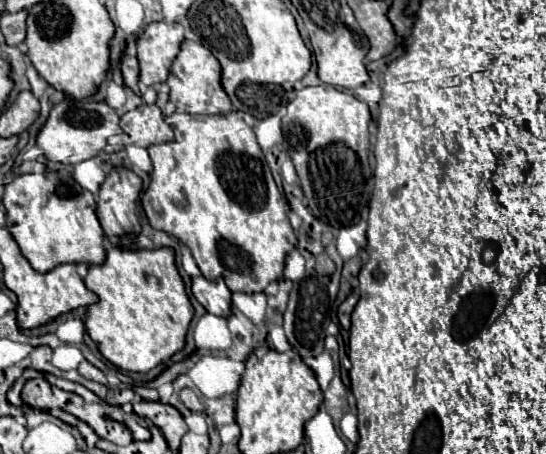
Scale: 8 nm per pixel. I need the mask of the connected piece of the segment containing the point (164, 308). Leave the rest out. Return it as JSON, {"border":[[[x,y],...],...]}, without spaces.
{"border":[[[111,246],[107,248],[103,264],[89,266],[85,284],[99,296],[99,300],[87,308],[85,328],[91,340],[97,344],[99,352],[117,368],[131,372],[147,372],[157,364],[169,360],[177,350],[185,346],[185,334],[193,318],[193,306],[185,294],[183,280],[175,268],[173,248],[125,250],[119,246]]]}

